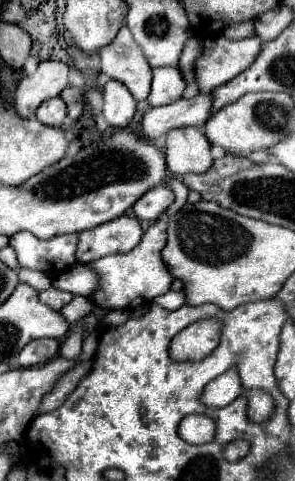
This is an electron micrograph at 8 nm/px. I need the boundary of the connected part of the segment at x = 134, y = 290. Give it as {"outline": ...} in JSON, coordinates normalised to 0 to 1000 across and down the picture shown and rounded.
{"outline":[[[546,449],[525,466],[512,466],[498,474],[498,482],[485,486],[471,511],[458,511],[444,524],[356,532],[356,536],[336,536],[336,541],[302,549],[308,561],[336,578],[329,607],[356,611],[349,640],[417,644],[417,640],[444,636],[464,624],[498,628],[498,624],[519,624],[525,615],[546,615],[546,611],[573,607],[573,595],[580,595],[586,578],[580,578],[566,553],[546,541],[546,520],[566,507],[566,457],[573,457],[566,449]]]}

